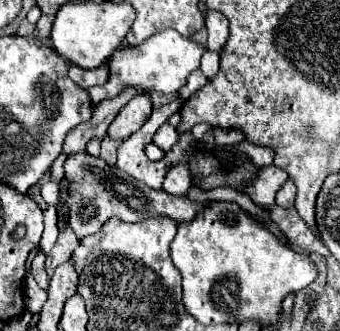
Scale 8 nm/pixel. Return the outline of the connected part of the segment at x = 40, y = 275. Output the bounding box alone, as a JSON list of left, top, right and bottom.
[31,252,49,290]

